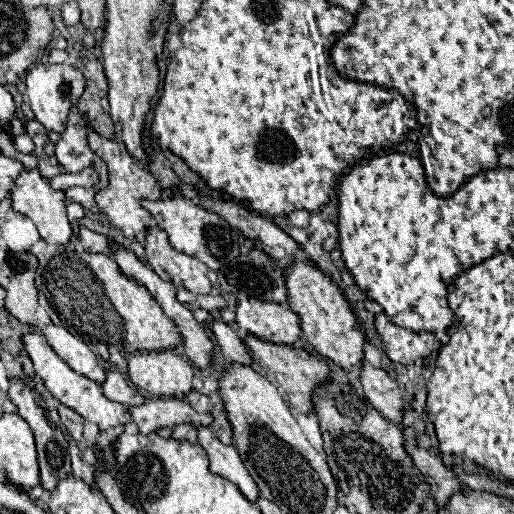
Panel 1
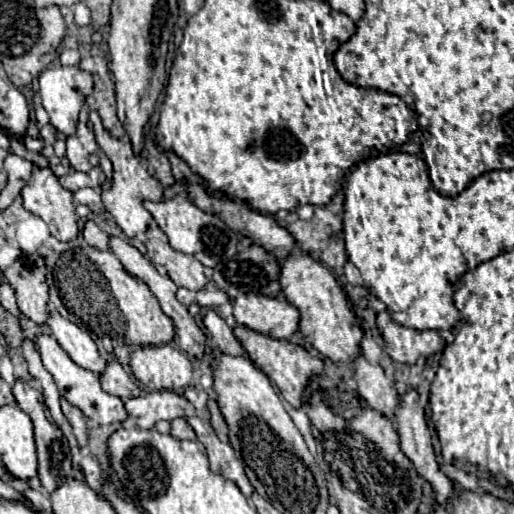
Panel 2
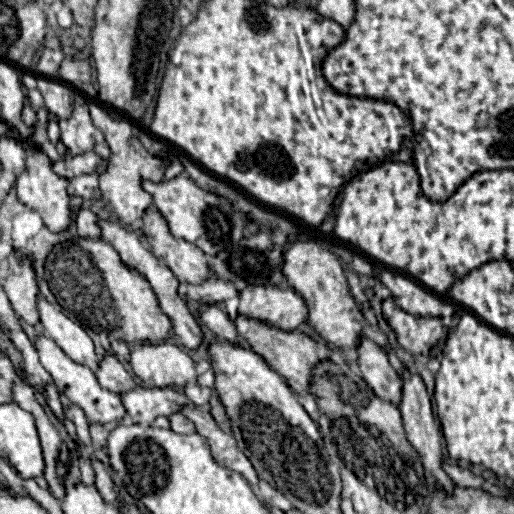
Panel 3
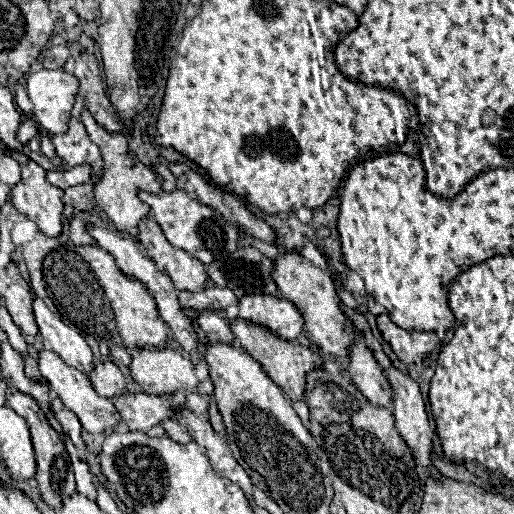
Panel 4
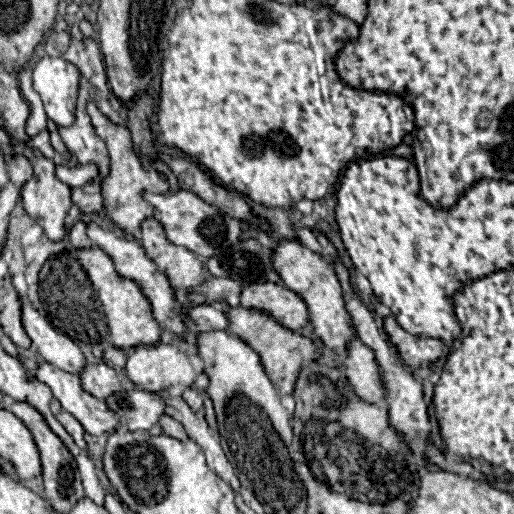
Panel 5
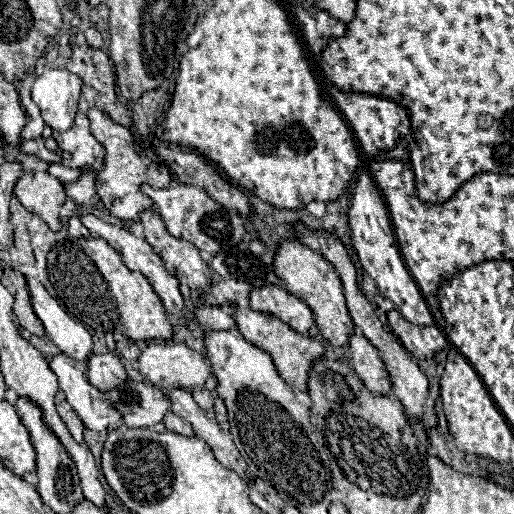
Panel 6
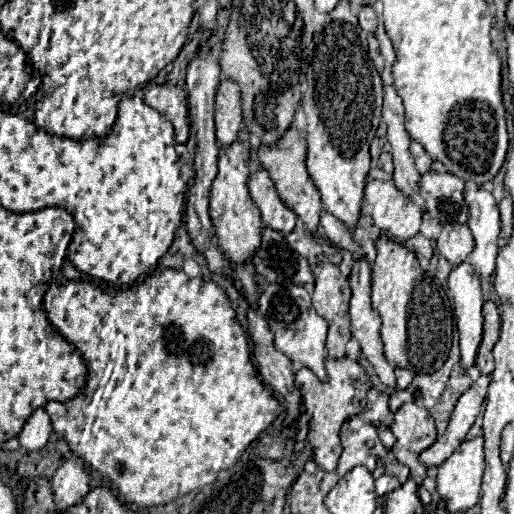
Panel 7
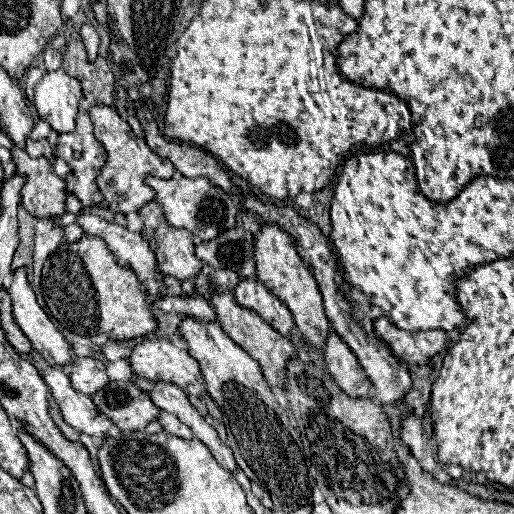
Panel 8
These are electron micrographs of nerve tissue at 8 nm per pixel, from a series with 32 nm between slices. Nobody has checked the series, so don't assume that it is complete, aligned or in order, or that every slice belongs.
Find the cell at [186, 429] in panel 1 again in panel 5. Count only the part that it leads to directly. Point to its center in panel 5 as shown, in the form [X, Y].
[171, 427]

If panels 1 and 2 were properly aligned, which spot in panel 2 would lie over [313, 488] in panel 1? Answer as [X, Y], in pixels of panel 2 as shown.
[306, 488]

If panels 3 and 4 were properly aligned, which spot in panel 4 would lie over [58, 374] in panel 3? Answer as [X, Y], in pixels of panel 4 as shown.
[55, 381]

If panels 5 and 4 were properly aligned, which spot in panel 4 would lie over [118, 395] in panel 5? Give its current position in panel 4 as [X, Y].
[120, 394]

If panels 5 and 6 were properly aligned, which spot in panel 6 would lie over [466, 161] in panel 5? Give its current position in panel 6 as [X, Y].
[466, 157]

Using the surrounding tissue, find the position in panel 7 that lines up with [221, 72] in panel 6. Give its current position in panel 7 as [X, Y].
[204, 435]

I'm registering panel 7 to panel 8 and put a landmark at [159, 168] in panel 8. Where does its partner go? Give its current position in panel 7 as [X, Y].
[307, 383]

